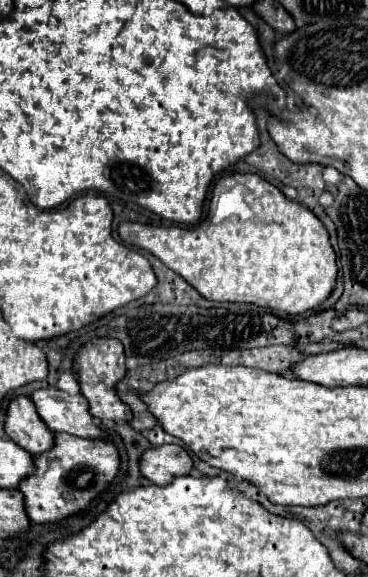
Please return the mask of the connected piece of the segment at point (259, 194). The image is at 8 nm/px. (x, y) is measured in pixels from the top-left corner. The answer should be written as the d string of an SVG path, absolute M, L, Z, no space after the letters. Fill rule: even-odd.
M255 173L225 174L212 192L208 223L207 218L195 227L121 223L119 235L125 243L153 253L211 301L253 303L303 315L329 299L337 283L337 255L325 225L313 211L287 199L281 189ZM255 211L269 219L255 223Z

